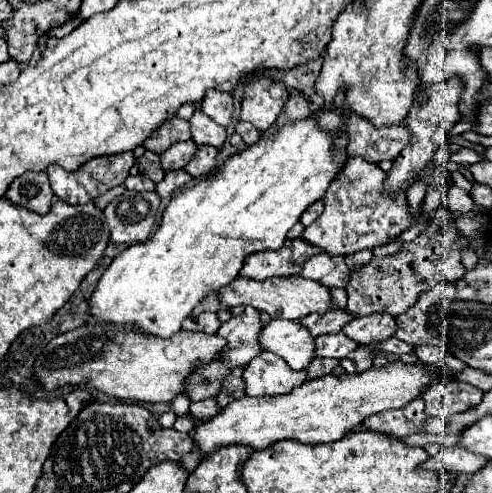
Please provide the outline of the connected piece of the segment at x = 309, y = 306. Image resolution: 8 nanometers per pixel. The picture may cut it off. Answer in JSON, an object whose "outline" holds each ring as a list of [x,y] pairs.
{"outline":[[[294,275],[294,277],[272,277],[272,279],[262,281],[262,283],[248,279],[248,277],[236,277],[230,285],[220,289],[218,299],[226,307],[250,305],[250,307],[256,307],[256,309],[270,313],[272,319],[290,319],[290,321],[296,321],[296,319],[310,315],[310,313],[316,313],[316,315],[322,317],[324,313],[336,309],[336,305],[332,303],[332,295],[330,295],[328,287],[324,287],[316,281],[298,277],[298,275]]]}

